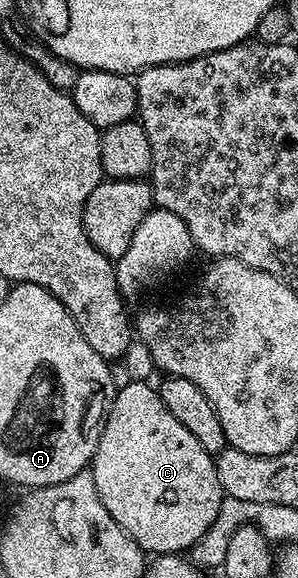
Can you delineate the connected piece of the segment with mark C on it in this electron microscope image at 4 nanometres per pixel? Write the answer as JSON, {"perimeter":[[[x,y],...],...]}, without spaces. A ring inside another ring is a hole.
{"perimeter":[[[137,378],[130,379],[128,384],[122,384],[114,391],[113,404],[109,407],[109,413],[105,419],[105,425],[101,431],[99,438],[99,446],[93,455],[93,463],[91,471],[95,478],[95,486],[99,498],[103,502],[103,506],[107,506],[107,510],[111,514],[111,518],[115,518],[115,522],[123,529],[129,537],[141,547],[141,551],[146,554],[185,554],[191,545],[199,542],[199,538],[203,538],[203,534],[207,534],[207,530],[211,526],[211,522],[215,522],[215,518],[219,514],[219,506],[223,499],[223,493],[219,486],[219,478],[217,477],[217,465],[214,457],[210,456],[207,450],[203,450],[203,446],[199,446],[199,442],[191,433],[189,433],[182,424],[179,423],[172,415],[171,410],[167,410],[167,406],[163,406],[163,398],[160,391],[156,387],[153,388],[149,384]]]}

